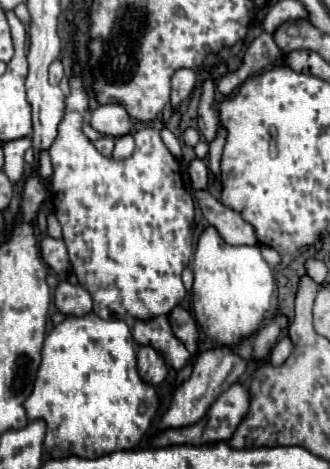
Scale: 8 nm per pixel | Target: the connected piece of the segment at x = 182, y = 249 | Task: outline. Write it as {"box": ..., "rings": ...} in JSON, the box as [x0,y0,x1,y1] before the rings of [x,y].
{"box":[49,64,193,320],"rings":[[[73,64],[69,78],[69,96],[65,98],[65,116],[59,122],[59,134],[49,148],[53,174],[49,178],[55,216],[63,228],[63,240],[69,250],[73,272],[79,284],[93,298],[93,312],[105,320],[153,320],[167,316],[185,296],[181,272],[193,256],[193,198],[185,190],[179,162],[163,144],[159,130],[143,128],[137,132],[137,154],[115,160],[97,152],[93,142],[83,136],[83,116],[89,110],[89,92],[81,66]]]}

